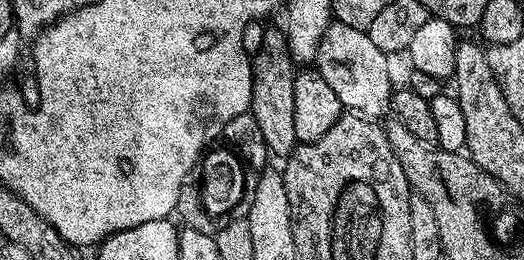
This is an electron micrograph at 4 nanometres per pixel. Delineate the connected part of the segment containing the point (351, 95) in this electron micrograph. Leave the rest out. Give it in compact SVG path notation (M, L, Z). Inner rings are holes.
M333 20L318 43L314 69L322 75L322 79L326 79L326 83L330 83L345 110L358 113L361 117L380 119L383 113L389 112L394 92L392 77L388 74L388 61L386 54L370 43L367 31Z

